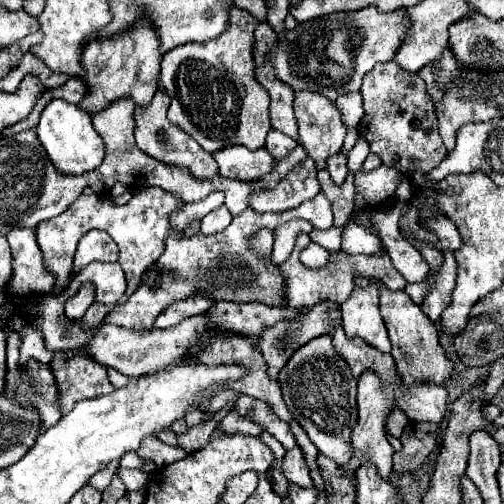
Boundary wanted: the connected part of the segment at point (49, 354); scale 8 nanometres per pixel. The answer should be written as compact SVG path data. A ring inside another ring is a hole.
M26 322L26 326L18 332L20 336L20 360L18 360L18 366L20 368L26 368L30 364L30 360L36 360L44 366L50 366L52 360L54 360L54 352L52 350L46 350L46 344L44 344L44 336L38 328L32 328L32 324Z

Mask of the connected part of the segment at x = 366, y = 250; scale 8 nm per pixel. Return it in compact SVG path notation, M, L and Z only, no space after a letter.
M350 226L344 232L342 251L350 255L378 256L382 254L382 246L380 246L378 236L366 232L362 226Z

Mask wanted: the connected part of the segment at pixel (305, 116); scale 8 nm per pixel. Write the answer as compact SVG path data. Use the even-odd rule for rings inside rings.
M298 92L298 94L294 94L294 116L298 122L298 140L296 142L316 162L318 170L326 168L326 158L340 152L344 136L346 136L346 128L340 120L338 112L334 112L332 102L326 100L324 96L314 96L312 92Z

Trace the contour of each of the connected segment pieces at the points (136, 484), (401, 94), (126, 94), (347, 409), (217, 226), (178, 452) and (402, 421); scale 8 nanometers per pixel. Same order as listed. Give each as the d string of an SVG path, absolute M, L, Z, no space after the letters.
M118 468L118 470L116 470L116 476L118 476L118 478L124 482L124 486L130 488L130 490L144 490L146 480L148 480L148 478L144 478L144 474L142 474L140 470L124 470L124 468Z
M394 60L376 64L362 80L364 118L358 134L370 142L370 152L382 158L382 164L400 172L430 172L448 154L438 134L438 120L426 84L418 74L402 72Z
M138 20L136 28L120 38L86 44L82 52L82 68L86 70L82 80L86 84L86 96L78 102L78 106L88 114L96 114L120 98L130 98L136 106L148 106L156 94L154 80L158 80L160 58L158 36L154 36L154 28L148 20Z
M320 336L294 352L282 368L278 382L294 420L306 430L316 448L338 464L350 460L350 432L356 420L356 378L346 360L334 350L330 336Z
M226 207L208 213L201 221L201 232L206 235L216 234L224 230L232 221L232 215Z
M154 438L142 440L142 444L140 444L136 454L140 454L140 458L154 460L156 466L167 466L187 456L187 452L184 449L169 446L164 442L160 442L160 440L154 440Z
M394 408L394 410L390 410L390 414L386 418L386 432L390 436L394 436L394 438L400 438L400 434L402 434L402 430L404 430L406 424L408 424L408 418L404 416L404 412L400 412L398 408Z

